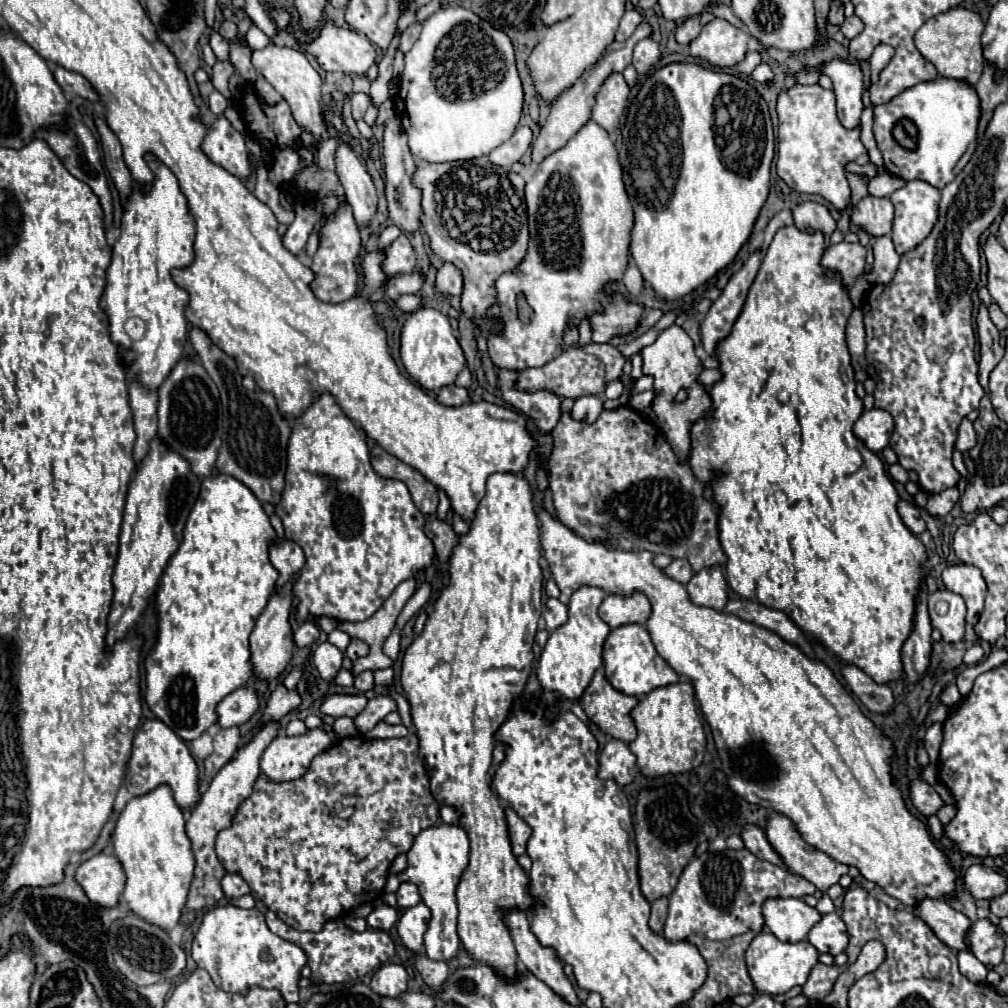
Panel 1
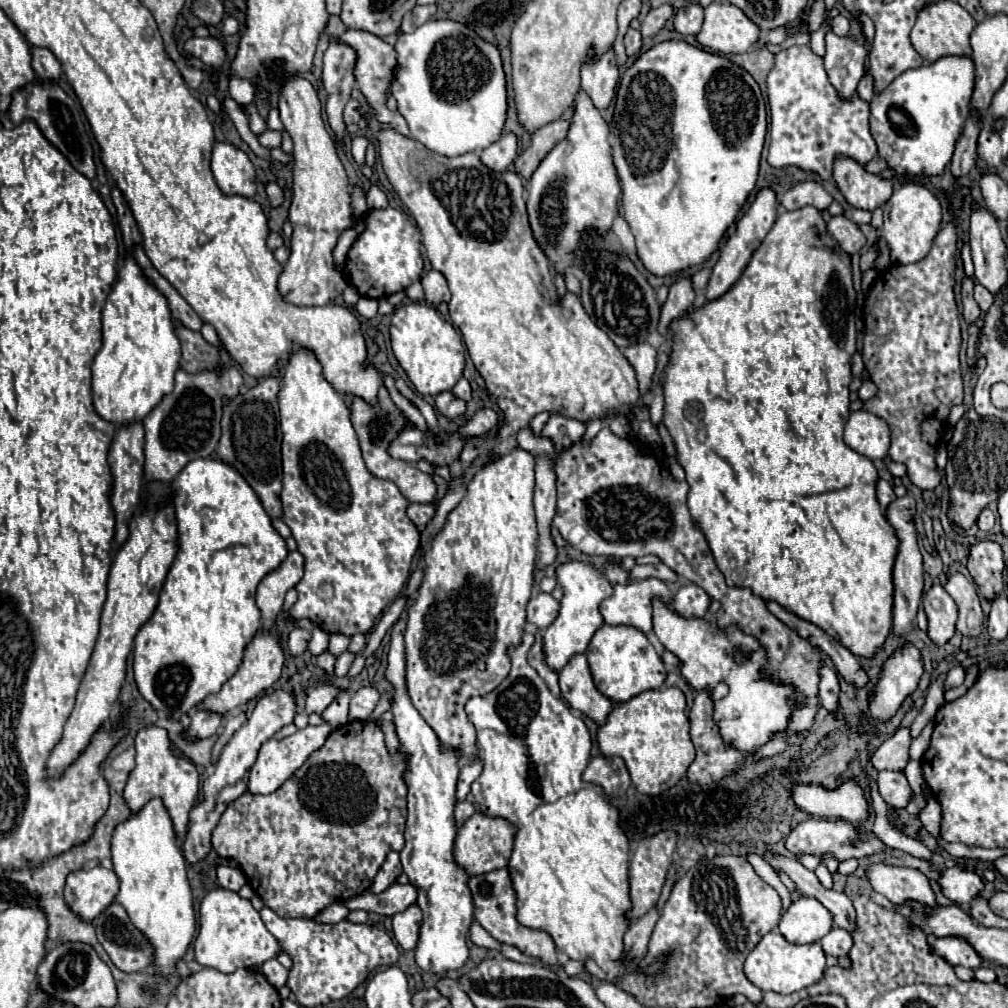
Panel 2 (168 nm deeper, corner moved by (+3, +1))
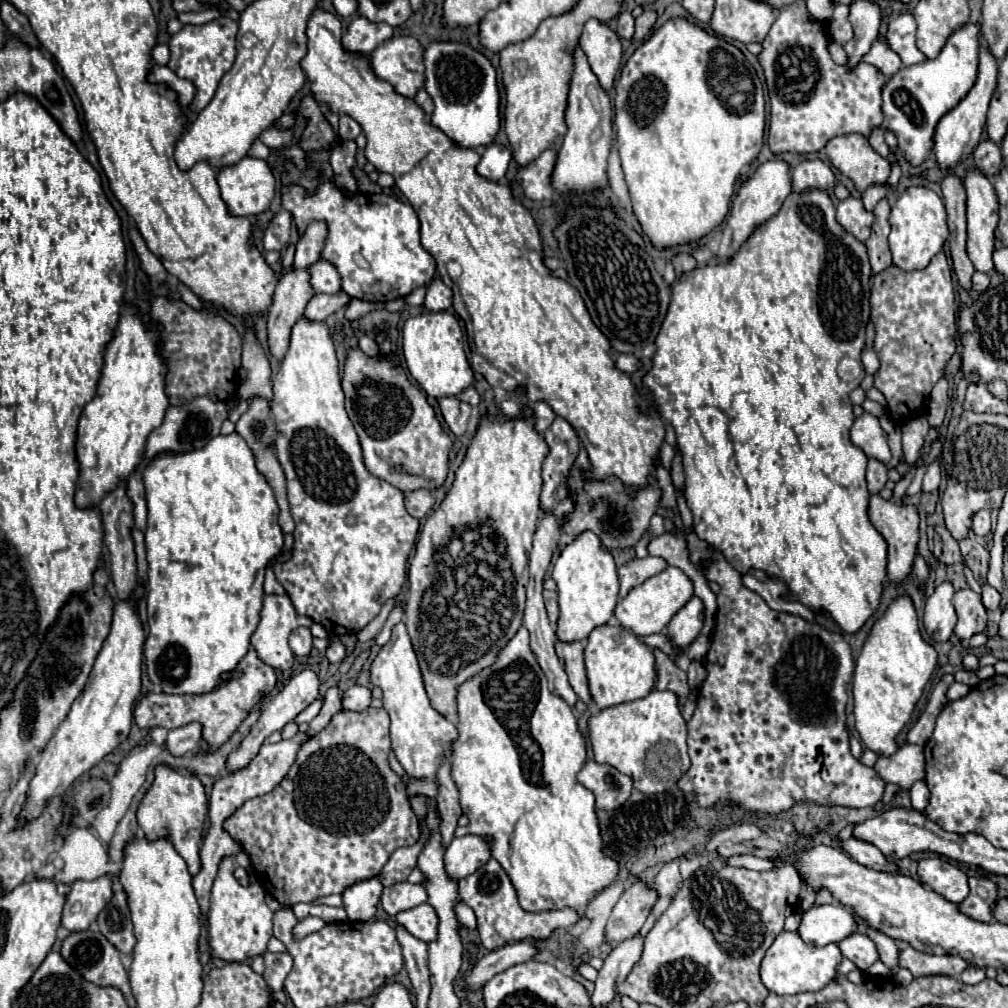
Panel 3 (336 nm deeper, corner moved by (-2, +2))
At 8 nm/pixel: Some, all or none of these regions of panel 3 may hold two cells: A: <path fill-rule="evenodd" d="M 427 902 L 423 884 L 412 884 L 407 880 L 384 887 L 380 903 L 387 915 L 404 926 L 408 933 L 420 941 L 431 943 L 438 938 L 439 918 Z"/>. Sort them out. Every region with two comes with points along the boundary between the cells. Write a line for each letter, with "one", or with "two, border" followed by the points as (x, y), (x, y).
A: two, border (426, 903), (400, 910), (393, 917)

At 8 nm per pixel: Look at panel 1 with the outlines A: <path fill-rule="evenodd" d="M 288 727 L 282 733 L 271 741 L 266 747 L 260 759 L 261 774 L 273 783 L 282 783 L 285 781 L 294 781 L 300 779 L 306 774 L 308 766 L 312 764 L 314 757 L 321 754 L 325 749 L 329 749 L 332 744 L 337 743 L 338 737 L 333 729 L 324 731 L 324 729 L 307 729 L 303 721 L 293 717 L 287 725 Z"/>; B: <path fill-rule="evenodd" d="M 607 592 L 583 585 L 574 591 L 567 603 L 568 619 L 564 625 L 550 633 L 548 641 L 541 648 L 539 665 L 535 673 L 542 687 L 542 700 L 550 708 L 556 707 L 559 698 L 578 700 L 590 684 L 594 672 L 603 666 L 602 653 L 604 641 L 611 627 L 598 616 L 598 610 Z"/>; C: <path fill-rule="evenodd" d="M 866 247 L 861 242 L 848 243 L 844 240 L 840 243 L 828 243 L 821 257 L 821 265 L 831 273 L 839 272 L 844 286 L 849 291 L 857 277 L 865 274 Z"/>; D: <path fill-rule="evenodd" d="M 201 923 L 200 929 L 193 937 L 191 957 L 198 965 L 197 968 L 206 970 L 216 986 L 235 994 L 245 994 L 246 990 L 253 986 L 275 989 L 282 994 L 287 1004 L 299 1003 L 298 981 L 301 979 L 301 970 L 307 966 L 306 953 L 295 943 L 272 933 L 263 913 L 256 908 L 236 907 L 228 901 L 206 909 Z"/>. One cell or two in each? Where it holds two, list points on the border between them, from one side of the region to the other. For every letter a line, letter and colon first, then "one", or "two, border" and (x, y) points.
A: two, border (307, 730), (297, 735), (289, 735), (282, 732)
B: one
C: one
D: one

